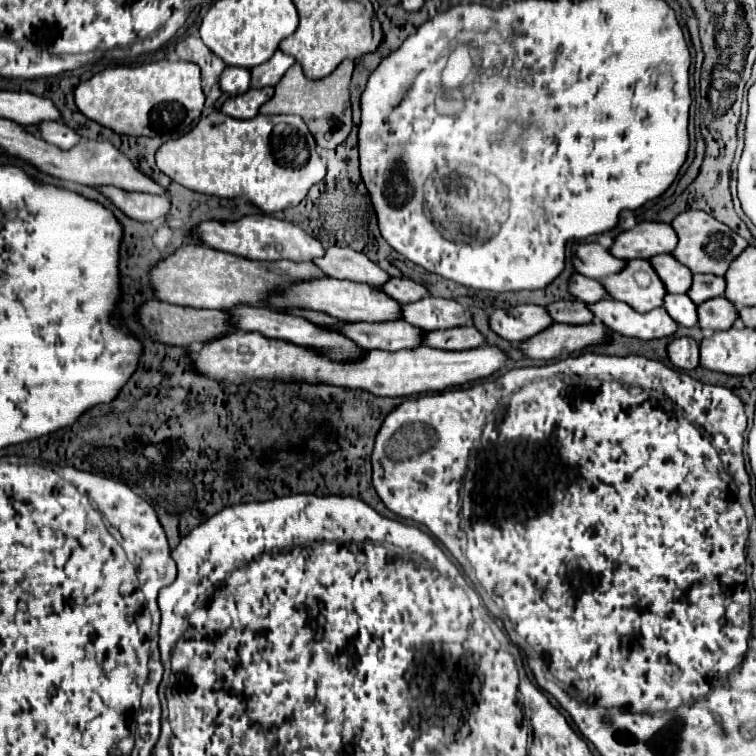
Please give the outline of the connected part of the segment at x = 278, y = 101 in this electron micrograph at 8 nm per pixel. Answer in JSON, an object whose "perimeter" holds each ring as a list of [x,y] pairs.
{"perimeter":[[[344,60],[330,76],[322,80],[308,80],[302,74],[302,68],[298,64],[284,74],[284,78],[276,84],[274,96],[260,108],[260,114],[296,114],[300,116],[308,130],[312,132],[314,140],[322,148],[336,148],[346,140],[346,136],[352,130],[352,108],[350,108],[350,76],[354,70],[352,60]]]}

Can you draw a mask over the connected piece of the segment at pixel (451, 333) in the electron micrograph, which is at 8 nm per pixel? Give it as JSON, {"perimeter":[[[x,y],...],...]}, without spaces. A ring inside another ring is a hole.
{"perimeter":[[[476,326],[452,328],[452,330],[436,330],[428,332],[428,346],[442,350],[470,350],[486,344],[484,336],[476,330]]]}

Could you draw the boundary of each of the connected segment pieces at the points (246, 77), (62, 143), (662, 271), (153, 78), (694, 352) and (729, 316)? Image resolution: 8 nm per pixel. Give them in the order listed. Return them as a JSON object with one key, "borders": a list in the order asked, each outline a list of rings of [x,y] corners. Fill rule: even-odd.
{"borders":[[[[226,66],[220,76],[220,88],[226,94],[244,94],[250,88],[250,70],[240,66]]],[[[42,122],[40,132],[42,132],[42,140],[46,140],[62,150],[70,150],[82,140],[82,136],[76,130],[72,130],[70,126],[66,126],[64,122]]],[[[662,254],[662,256],[652,258],[650,264],[656,268],[660,280],[664,282],[664,286],[670,294],[686,294],[690,290],[692,272],[684,264],[680,264],[674,256]]],[[[160,60],[144,66],[110,66],[78,84],[76,106],[84,116],[128,136],[182,136],[194,126],[204,108],[200,68],[184,60]]],[[[676,338],[668,344],[668,356],[680,370],[694,370],[700,366],[700,350],[694,338]]],[[[720,296],[720,298],[712,298],[704,304],[700,304],[698,306],[698,318],[700,318],[698,326],[702,330],[716,332],[716,330],[732,328],[732,324],[740,318],[740,314],[730,300]]]]}

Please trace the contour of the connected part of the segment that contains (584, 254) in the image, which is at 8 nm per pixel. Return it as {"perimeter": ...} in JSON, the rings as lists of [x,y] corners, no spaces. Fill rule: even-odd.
{"perimeter":[[[596,242],[590,244],[572,244],[572,262],[574,268],[594,280],[602,280],[610,274],[622,272],[626,266],[626,260],[620,260],[616,256],[612,256],[606,248],[602,248]]]}

